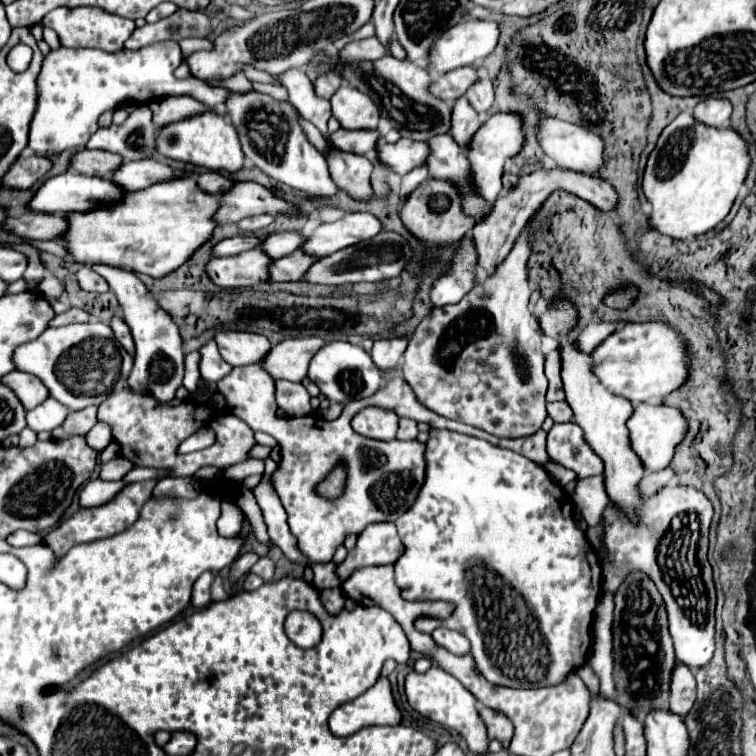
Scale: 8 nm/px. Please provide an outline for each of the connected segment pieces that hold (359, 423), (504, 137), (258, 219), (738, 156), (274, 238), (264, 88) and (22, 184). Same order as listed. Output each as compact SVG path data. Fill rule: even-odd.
M368 406L352 418L352 428L366 438L392 440L398 430L398 416L392 410Z
M496 112L482 124L482 128L476 132L472 138L472 144L466 152L468 160L472 160L472 174L474 174L474 184L480 196L484 196L488 202L496 202L498 192L502 190L502 174L504 174L504 162L512 156L516 156L522 146L524 146L526 134L522 130L522 118L514 112Z
M258 214L258 216L250 216L250 218L240 220L238 226L240 226L242 232L256 232L256 230L266 228L272 222L274 222L274 216L272 214Z
M692 112L678 114L662 130L658 144L648 158L646 172L644 172L642 188L644 188L648 202L652 204L652 216L650 216L652 226L672 238L678 238L678 240L706 234L708 230L718 226L728 216L728 212L740 192L740 186L746 180L750 164L752 164L752 158L748 152L748 142L740 136L738 130L710 128L710 126L698 122Z
M278 232L270 234L262 240L262 250L268 254L268 258L276 260L282 256L288 256L290 252L300 248L300 240L304 240L302 234L296 232Z
M257 82L252 83L252 85L256 91L268 94L280 102L286 102L286 98L288 98L287 90L282 85L274 85L272 83L261 84Z
M18 156L18 160L8 168L8 172L2 176L2 186L8 188L30 188L40 176L44 176L50 170L50 160L42 158L42 156L28 156L22 158Z

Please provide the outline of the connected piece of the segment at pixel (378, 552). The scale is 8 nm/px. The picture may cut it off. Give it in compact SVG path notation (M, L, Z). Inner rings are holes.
M394 522L368 524L366 530L358 536L356 550L348 552L346 560L338 564L336 572L342 580L346 580L360 566L394 564L402 554L404 546L400 542Z

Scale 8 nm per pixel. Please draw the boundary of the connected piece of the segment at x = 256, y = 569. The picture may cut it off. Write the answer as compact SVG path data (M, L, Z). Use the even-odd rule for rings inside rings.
M260 558L254 566L252 572L258 574L264 582L272 582L274 580L274 562L270 558Z

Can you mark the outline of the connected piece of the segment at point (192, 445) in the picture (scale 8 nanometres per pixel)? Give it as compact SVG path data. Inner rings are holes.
M204 428L204 436L190 436L183 441L178 447L180 454L190 454L190 452L196 452L206 448L206 446L212 446L214 444L214 430L212 428Z

